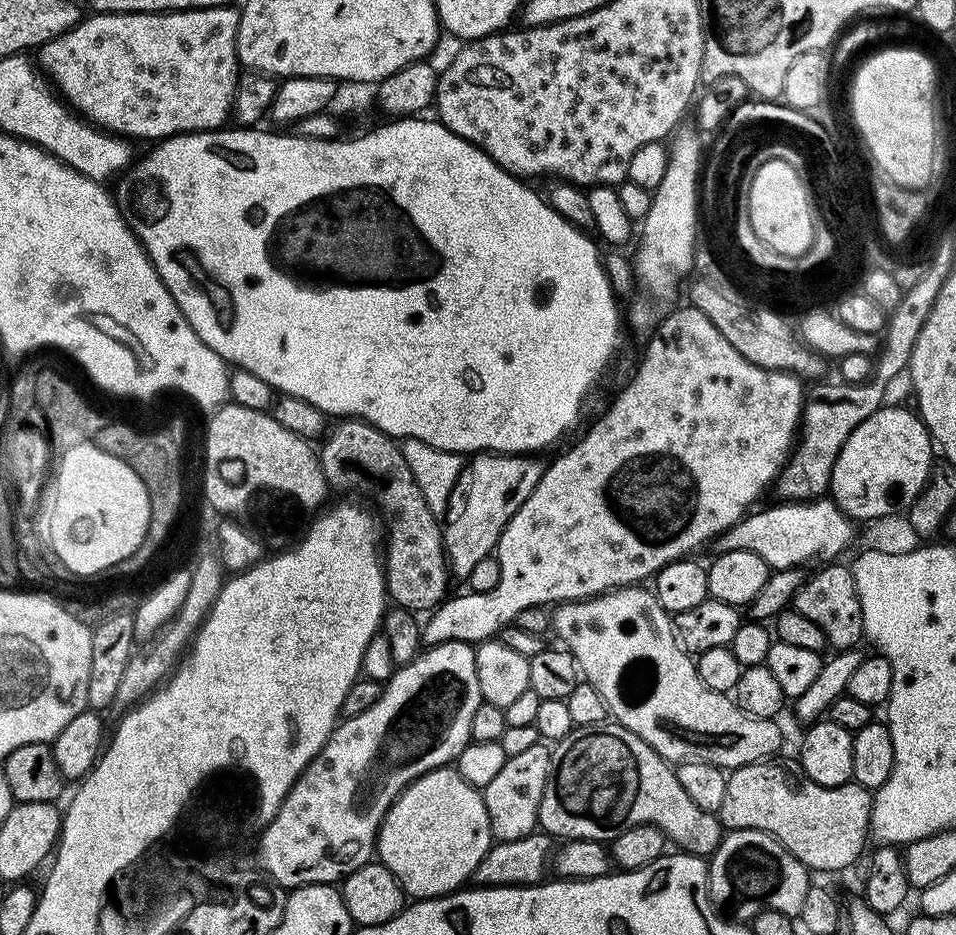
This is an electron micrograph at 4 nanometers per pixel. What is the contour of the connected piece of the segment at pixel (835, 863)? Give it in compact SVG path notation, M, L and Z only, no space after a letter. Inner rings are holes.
M776 758L733 768L727 777L726 799L718 813L721 825L728 830L753 828L770 834L813 873L840 872L843 868L850 867L863 854L864 843L869 843L873 793L860 784L849 782L833 788L818 786L818 782L805 776L799 767L779 764Z

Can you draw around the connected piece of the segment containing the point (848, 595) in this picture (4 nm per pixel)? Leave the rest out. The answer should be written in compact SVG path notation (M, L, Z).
M832 562L829 568L816 572L805 579L796 592L794 601L795 611L806 614L810 622L816 623L826 634L829 645L833 649L843 650L854 648L865 639L864 623L862 622L862 602L858 594L856 580L852 576L852 569L847 563Z

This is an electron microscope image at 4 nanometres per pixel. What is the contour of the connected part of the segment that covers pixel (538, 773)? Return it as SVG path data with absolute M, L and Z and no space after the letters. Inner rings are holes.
M541 742L528 747L523 754L510 756L506 766L502 766L502 771L482 789L492 835L496 840L526 838L531 832L537 831L542 794L551 773L552 748Z

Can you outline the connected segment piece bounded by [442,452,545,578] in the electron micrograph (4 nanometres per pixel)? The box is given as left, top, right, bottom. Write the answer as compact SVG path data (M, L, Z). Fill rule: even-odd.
M482 452L471 457L466 468L468 485L464 488L464 505L461 506L460 513L454 518L452 516L442 528L444 555L448 557L448 566L453 577L467 578L477 562L482 562L482 558L495 553L502 530L508 525L510 518L514 518L514 514L520 509L522 502L526 502L526 498L530 498L534 486L538 486L538 482L542 478L545 465L539 464L536 460L539 459L532 454L501 454L498 452Z

